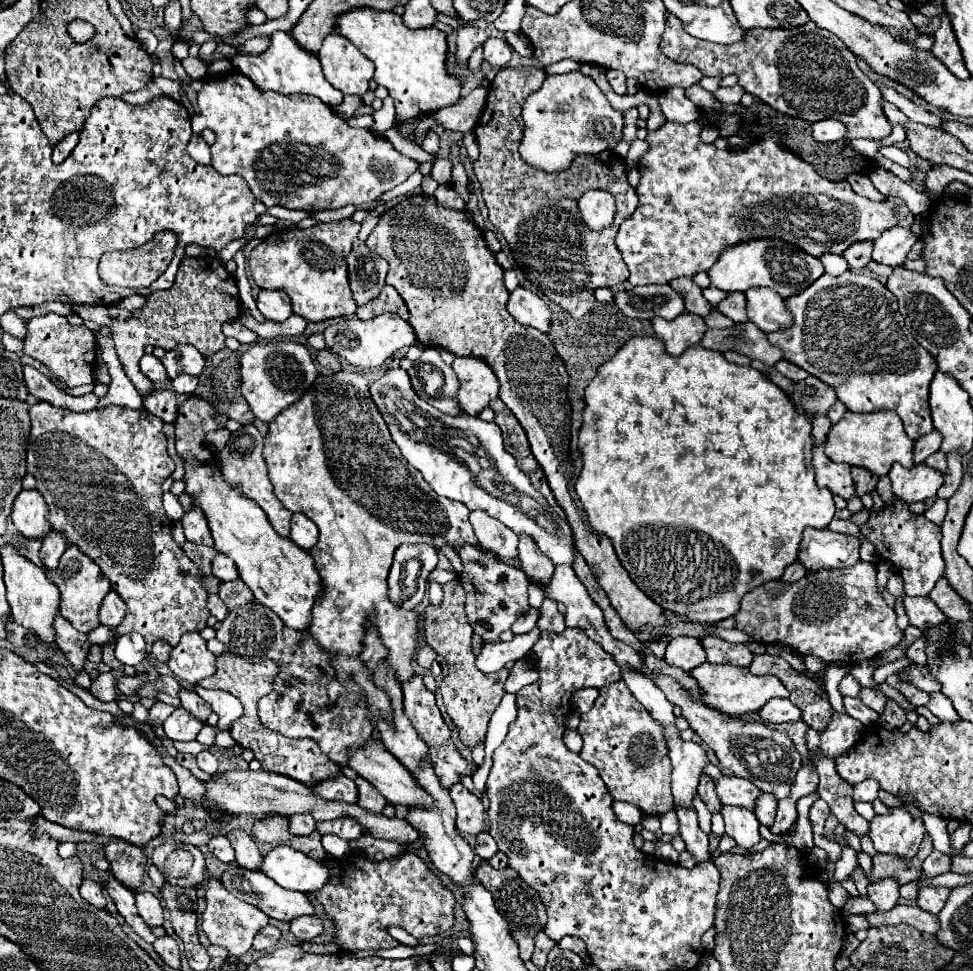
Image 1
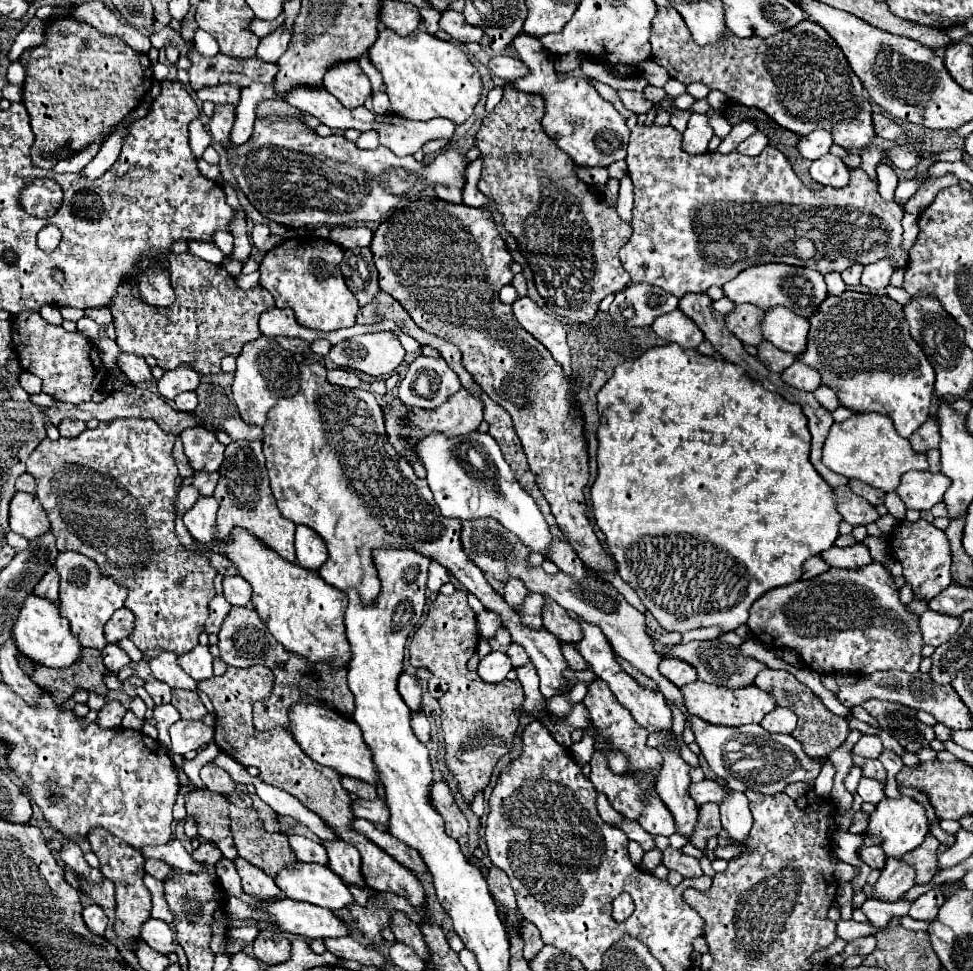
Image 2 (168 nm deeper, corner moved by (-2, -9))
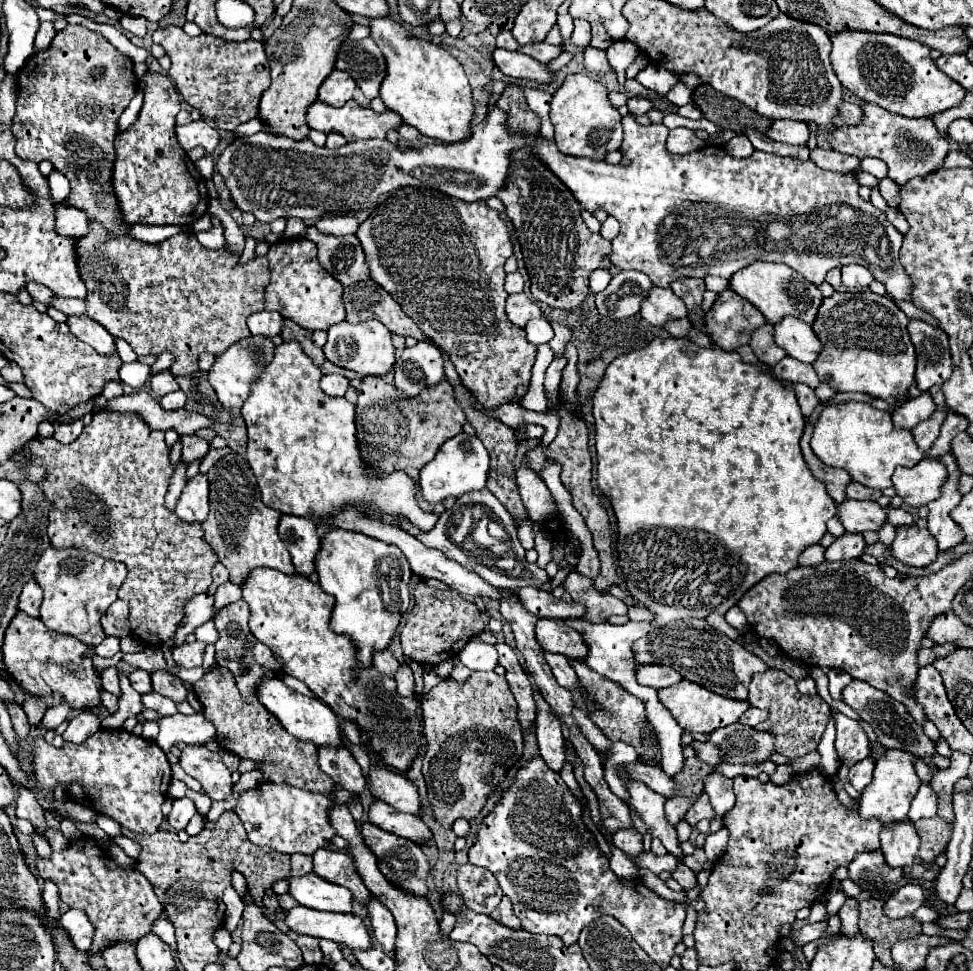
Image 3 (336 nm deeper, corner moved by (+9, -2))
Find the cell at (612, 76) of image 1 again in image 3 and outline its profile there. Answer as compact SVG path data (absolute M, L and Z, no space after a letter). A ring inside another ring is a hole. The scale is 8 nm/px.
M630 97L626 105L628 105L628 109L630 109L630 113L632 113L632 115L648 113L648 111L654 107L654 103L652 103L652 101L648 101L648 99L644 99L644 97Z

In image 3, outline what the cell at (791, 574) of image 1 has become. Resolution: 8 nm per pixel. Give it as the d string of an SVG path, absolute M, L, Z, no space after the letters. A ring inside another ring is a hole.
M820 543L806 547L806 549L802 551L800 559L798 559L800 565L810 565L810 567L812 567L812 565L818 565L818 563L822 563L822 561L824 561L824 547L822 547Z

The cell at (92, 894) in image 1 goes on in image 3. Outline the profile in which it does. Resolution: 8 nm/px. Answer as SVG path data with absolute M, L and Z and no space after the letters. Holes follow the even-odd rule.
M68 909L60 917L60 925L68 931L74 947L80 947L80 951L88 951L94 935L94 925L84 915L82 909Z

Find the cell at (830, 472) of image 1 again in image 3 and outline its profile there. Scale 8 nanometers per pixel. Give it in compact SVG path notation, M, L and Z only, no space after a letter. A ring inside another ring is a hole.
M844 499L838 503L838 519L850 533L862 531L878 531L886 521L884 509L876 501L854 501Z

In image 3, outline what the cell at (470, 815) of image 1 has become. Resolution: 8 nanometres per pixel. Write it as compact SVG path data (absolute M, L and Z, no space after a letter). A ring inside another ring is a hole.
M370 767L370 785L372 795L378 795L378 799L390 803L398 811L420 815L418 787L406 775L396 771L374 771L374 767Z

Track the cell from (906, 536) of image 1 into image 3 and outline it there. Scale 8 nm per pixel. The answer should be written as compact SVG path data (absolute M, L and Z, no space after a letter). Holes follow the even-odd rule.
M916 525L896 527L896 539L890 549L898 561L910 567L926 567L938 555L936 539L926 529L918 529Z

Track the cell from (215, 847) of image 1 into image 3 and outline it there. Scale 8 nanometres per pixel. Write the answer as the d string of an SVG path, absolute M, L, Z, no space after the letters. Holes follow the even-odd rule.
M228 885L224 889L224 903L226 903L226 927L230 931L236 929L236 925L240 923L240 917L242 917L242 911L244 911L244 905L242 905L242 899L240 895L236 893L236 889L232 885Z

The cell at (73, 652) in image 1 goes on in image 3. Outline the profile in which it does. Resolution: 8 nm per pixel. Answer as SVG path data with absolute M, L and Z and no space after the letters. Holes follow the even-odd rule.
M60 699L60 703L52 705L52 707L46 711L46 715L44 715L44 719L42 719L44 729L56 729L56 727L68 717L68 713L70 713L68 701L66 701L66 699Z

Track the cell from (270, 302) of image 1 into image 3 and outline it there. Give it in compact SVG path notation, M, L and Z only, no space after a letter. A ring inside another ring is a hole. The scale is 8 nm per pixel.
M258 311L248 317L248 329L252 335L276 337L284 325L284 317L278 311Z

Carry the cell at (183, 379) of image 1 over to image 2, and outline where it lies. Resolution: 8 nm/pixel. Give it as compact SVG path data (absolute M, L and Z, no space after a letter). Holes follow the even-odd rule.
M183 392L175 398L175 406L179 412L193 412L197 408L197 394L195 392Z

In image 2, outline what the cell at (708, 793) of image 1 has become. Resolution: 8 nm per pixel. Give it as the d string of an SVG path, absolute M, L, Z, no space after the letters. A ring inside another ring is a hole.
M705 804L699 808L699 820L697 830L693 832L691 842L695 846L705 846L711 836L717 836L721 832L721 820L719 820L719 804Z

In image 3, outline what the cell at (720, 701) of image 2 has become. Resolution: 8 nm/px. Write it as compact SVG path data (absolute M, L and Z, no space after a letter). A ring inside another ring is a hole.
M682 679L680 683L676 683L672 687L660 689L658 699L666 705L666 709L670 709L670 713L674 715L674 719L678 721L678 725L682 729L692 729L696 733L710 733L718 727L736 723L740 719L740 715L750 707L748 701L738 701L738 699L730 699L730 697L724 697L718 693L712 693L706 687L698 687L696 683L690 683L686 679Z

